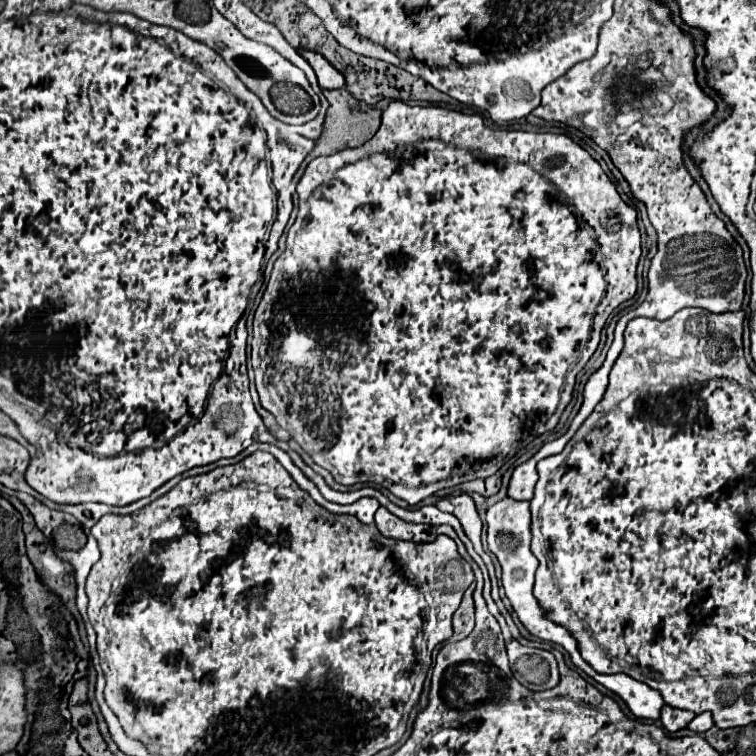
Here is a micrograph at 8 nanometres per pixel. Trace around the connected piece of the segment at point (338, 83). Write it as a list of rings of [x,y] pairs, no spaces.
[[[298,49],[298,53],[302,53],[302,57],[306,57],[306,61],[316,71],[320,89],[342,89],[346,85],[346,77],[338,73],[338,69],[334,69],[320,53],[306,51],[306,49]]]

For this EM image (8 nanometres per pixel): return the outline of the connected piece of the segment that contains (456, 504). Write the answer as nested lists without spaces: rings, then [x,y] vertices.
[[[458,495],[458,497],[448,497],[448,499],[440,499],[438,501],[438,509],[440,511],[448,511],[452,515],[456,515],[464,527],[464,533],[468,535],[468,539],[472,541],[476,553],[484,559],[486,564],[486,553],[482,551],[481,533],[482,521],[478,517],[476,505],[472,501],[470,495]]]

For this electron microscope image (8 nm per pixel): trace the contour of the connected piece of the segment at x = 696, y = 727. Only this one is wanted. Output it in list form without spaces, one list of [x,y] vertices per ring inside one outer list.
[[[700,713],[700,715],[696,715],[696,717],[690,721],[688,729],[694,731],[694,733],[704,733],[704,731],[708,731],[712,725],[714,725],[714,721],[712,721],[710,713]]]

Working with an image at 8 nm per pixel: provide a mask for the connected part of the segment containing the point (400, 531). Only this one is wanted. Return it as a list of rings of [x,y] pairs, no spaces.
[[[380,507],[376,511],[376,527],[384,537],[406,541],[406,521],[392,515],[386,507]]]

